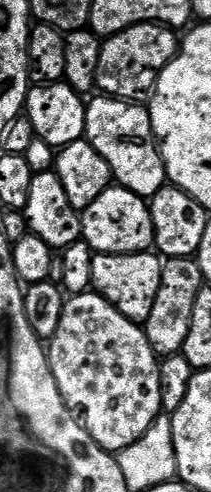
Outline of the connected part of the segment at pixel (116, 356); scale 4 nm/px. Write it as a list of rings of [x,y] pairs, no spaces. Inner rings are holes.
[[[96,292],[72,295],[66,301],[63,308],[63,320],[59,320],[59,328],[56,330],[55,336],[48,339],[47,349],[51,372],[55,376],[55,384],[59,384],[59,392],[63,396],[63,400],[69,405],[69,409],[76,414],[81,423],[85,425],[85,431],[93,437],[95,444],[99,444],[104,450],[120,452],[123,448],[135,444],[135,440],[139,440],[139,436],[143,436],[143,432],[147,432],[147,428],[151,428],[151,424],[155,424],[155,420],[162,417],[161,401],[163,400],[163,392],[161,391],[161,364],[159,355],[151,348],[144,329],[138,323],[131,321],[127,316],[123,316],[123,312],[116,310],[103,295]]]

